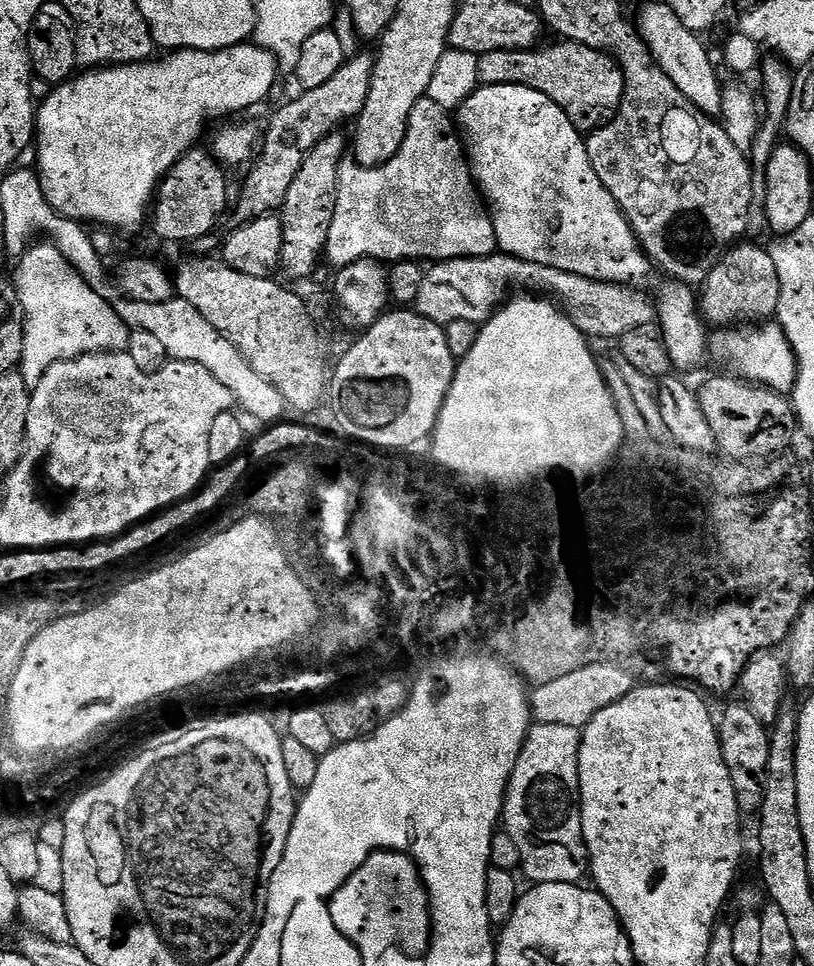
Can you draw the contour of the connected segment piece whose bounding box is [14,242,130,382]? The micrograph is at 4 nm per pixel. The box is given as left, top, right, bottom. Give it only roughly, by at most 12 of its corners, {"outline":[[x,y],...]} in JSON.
{"outline":[[52,242],[14,275],[18,368],[127,349],[130,329]]}

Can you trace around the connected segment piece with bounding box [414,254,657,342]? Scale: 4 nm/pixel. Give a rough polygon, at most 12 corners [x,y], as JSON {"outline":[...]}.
{"outline":[[503,254],[433,263],[414,308],[483,325],[527,290],[593,341],[657,319],[635,287]]}

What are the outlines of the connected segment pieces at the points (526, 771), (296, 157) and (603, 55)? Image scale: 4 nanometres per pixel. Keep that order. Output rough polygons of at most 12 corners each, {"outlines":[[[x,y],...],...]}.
{"outlines":[[[537,723],[502,828],[533,885],[590,872],[581,729]],[[356,54],[273,114],[237,221],[283,208],[302,162],[366,106],[376,61]],[[573,40],[491,52],[480,84],[546,94],[581,134],[616,117],[624,72]]]}

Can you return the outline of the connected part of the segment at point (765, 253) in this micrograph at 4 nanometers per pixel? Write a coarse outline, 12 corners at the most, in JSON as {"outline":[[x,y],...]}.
{"outline":[[767,247],[729,248],[704,281],[709,325],[776,316],[778,266]]}

